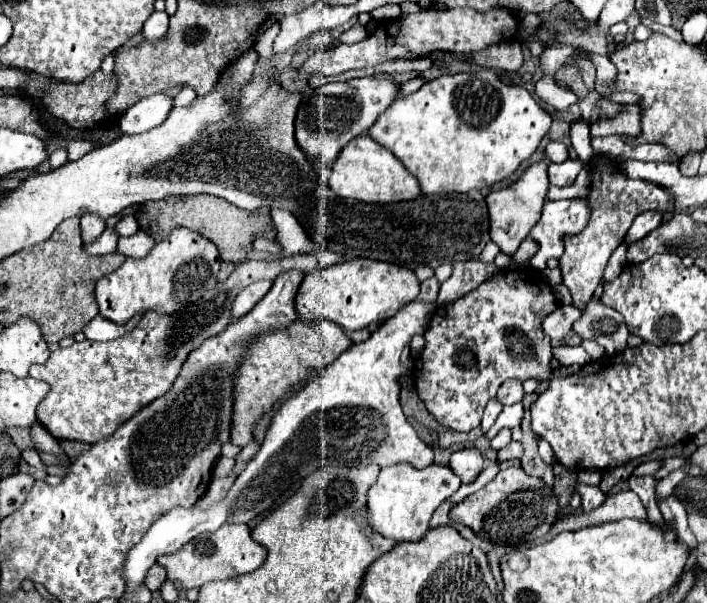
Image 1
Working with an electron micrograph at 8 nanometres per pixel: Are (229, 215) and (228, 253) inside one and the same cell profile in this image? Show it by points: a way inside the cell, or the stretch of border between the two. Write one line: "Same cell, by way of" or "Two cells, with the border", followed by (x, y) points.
Same cell, by way of (228, 234)

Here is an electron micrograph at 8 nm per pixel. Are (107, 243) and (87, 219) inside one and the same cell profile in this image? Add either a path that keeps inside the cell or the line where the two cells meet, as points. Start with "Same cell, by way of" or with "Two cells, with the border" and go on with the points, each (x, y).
Two cells, with the border (86, 244), (96, 241), (103, 234), (103, 231), (105, 231), (105, 229), (107, 228)

